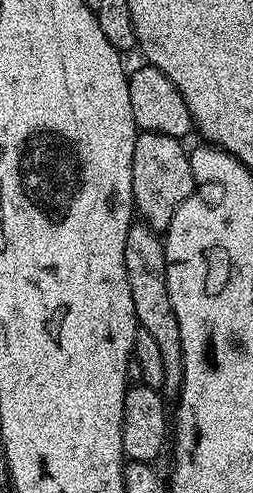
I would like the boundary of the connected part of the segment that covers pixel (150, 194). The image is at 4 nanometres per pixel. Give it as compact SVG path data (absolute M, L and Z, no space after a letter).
M140 131L133 146L133 202L135 212L142 223L153 231L166 233L177 206L195 192L193 166L188 149L183 149L184 141L177 136Z

